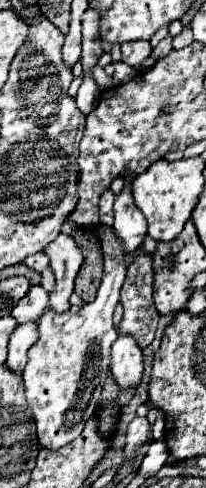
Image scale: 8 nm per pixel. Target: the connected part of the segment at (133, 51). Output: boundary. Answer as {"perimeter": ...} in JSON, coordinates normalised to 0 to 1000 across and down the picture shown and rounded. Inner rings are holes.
{"perimeter":[[[597,86],[587,90],[587,123],[626,135],[675,135],[733,111],[723,86]]]}

